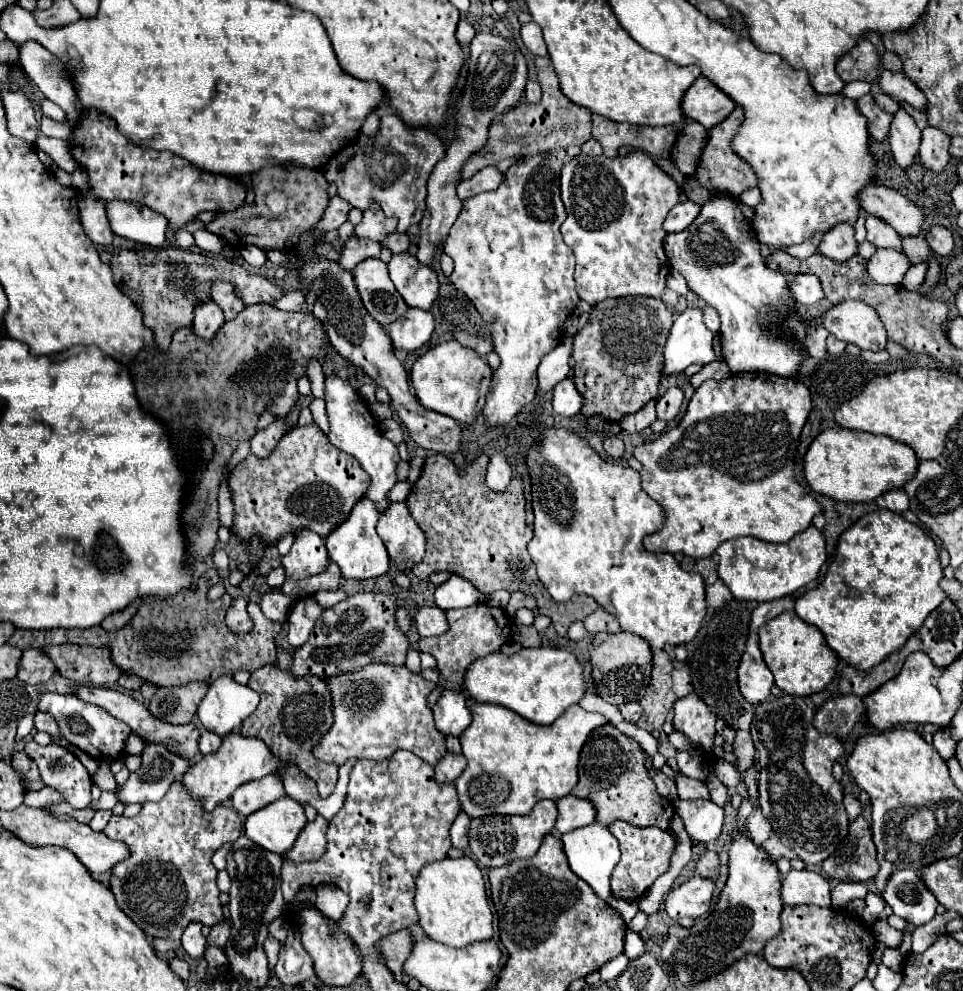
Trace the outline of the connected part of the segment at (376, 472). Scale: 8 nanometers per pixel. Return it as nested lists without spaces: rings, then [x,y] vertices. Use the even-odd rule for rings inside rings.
[[[326,378],[326,412],[328,412],[328,422],[330,422],[330,432],[328,440],[332,446],[352,454],[360,466],[368,472],[370,476],[370,486],[366,496],[374,500],[380,508],[380,512],[388,506],[386,494],[388,490],[396,484],[396,464],[400,460],[398,448],[382,436],[376,418],[372,416],[368,402],[342,378]]]

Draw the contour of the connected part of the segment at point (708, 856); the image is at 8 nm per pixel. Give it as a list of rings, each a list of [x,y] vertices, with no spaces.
[[[706,852],[698,864],[696,864],[696,872],[704,878],[710,878],[710,880],[716,880],[718,874],[720,874],[720,858],[716,852]]]

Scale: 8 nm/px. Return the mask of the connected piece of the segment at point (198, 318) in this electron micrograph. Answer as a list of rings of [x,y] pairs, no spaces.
[[[208,302],[208,304],[200,304],[194,312],[194,332],[196,336],[200,336],[202,340],[214,340],[216,332],[220,330],[220,326],[224,324],[224,316],[222,310],[216,306],[216,302]]]

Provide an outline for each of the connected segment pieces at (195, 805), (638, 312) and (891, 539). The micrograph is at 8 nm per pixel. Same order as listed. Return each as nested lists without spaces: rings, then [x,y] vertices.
[[[172,782],[168,794],[160,802],[146,802],[142,804],[140,814],[126,818],[126,816],[112,816],[104,828],[106,836],[112,840],[122,840],[128,844],[132,856],[126,864],[118,864],[112,870],[110,890],[116,896],[118,906],[150,936],[150,938],[170,938],[180,940],[184,928],[190,922],[200,922],[214,926],[222,920],[222,904],[218,900],[220,890],[216,886],[218,870],[212,864],[212,854],[224,844],[232,842],[242,834],[242,822],[234,808],[230,806],[216,806],[212,812],[204,812],[202,800],[188,796],[188,790],[182,782]]]
[[[626,296],[626,298],[608,298],[594,306],[588,324],[578,330],[574,336],[574,384],[580,396],[584,398],[582,416],[602,416],[610,422],[618,422],[624,414],[638,412],[658,394],[660,384],[660,366],[662,366],[662,348],[668,338],[668,330],[674,322],[672,312],[658,298],[644,296]]]
[[[880,510],[880,512],[872,512],[872,514],[862,516],[852,528],[848,528],[848,530],[840,536],[838,550],[836,550],[836,560],[832,562],[830,570],[826,572],[822,586],[816,588],[816,590],[806,592],[804,596],[800,596],[800,598],[796,600],[796,608],[794,608],[794,610],[796,610],[796,614],[798,614],[804,622],[816,626],[816,628],[824,634],[826,644],[828,644],[842,660],[846,660],[848,664],[852,664],[852,666],[858,668],[858,670],[870,670],[872,666],[880,664],[886,656],[890,656],[892,652],[896,652],[898,648],[902,648],[904,642],[924,624],[924,620],[928,618],[928,614],[930,614],[932,610],[936,610],[936,608],[946,600],[946,592],[940,588],[940,580],[942,580],[942,566],[940,566],[940,560],[938,560],[938,548],[936,548],[934,540],[932,540],[930,536],[926,536],[920,526],[916,526],[916,524],[912,524],[912,522],[908,522],[908,520],[904,520],[900,514],[890,512],[890,510]]]

